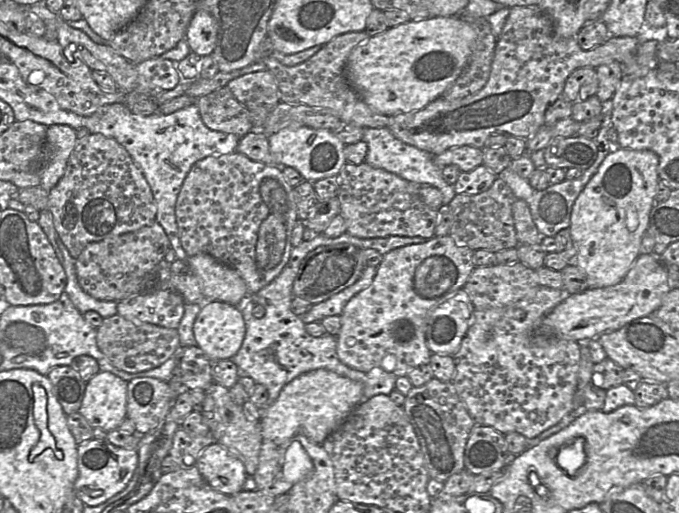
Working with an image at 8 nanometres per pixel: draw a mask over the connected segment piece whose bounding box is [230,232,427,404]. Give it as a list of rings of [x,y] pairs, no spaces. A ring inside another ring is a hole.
[[[347,232],[336,238],[328,238],[320,233],[312,240],[303,240],[300,245],[293,247],[290,258],[282,272],[256,294],[247,295],[238,305],[235,305],[242,311],[246,327],[241,348],[230,359],[239,368],[240,376],[241,374],[249,376],[255,383],[266,386],[270,397],[270,404],[278,399],[282,389],[293,379],[304,373],[321,368],[359,382],[363,387],[362,401],[378,394],[389,395],[395,388],[395,381],[398,377],[381,368],[373,368],[367,373],[351,368],[343,364],[337,355],[336,336],[325,334],[321,337],[313,337],[306,331],[305,323],[291,310],[291,303],[294,297],[293,283],[303,259],[309,252],[320,246],[347,243],[361,249],[375,249],[382,255],[385,255],[396,248],[422,244],[426,241],[427,239],[422,237],[405,236],[364,239],[352,236]],[[255,304],[260,304],[265,308],[265,315],[262,318],[254,317],[253,307]]]

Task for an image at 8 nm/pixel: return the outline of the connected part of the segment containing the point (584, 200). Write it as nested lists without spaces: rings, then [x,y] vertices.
[[[620,148],[609,153],[574,202],[569,230],[576,248],[574,263],[587,276],[588,289],[620,283],[640,255],[659,182],[659,157],[651,150]]]

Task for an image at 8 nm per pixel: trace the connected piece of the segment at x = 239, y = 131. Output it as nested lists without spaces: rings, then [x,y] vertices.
[[[225,86],[196,99],[203,123],[213,131],[231,133],[240,139],[252,131],[252,116]]]

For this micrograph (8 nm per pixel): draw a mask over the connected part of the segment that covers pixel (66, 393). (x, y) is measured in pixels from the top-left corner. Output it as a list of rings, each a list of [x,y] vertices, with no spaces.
[[[71,365],[54,367],[47,374],[53,386],[53,392],[68,416],[77,412],[81,406],[86,382]]]

